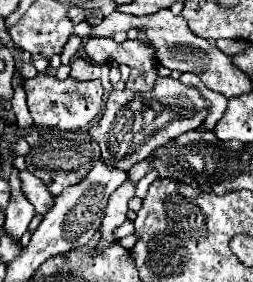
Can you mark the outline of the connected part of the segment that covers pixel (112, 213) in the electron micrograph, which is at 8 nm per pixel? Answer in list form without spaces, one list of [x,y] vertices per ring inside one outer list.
[[[125,180],[123,186],[119,186],[119,190],[115,190],[115,194],[111,194],[111,198],[107,200],[107,208],[105,208],[105,218],[101,222],[101,240],[95,246],[95,252],[105,250],[109,244],[115,242],[113,238],[113,230],[117,226],[121,226],[125,222],[125,214],[127,214],[127,202],[135,196],[135,184]]]

